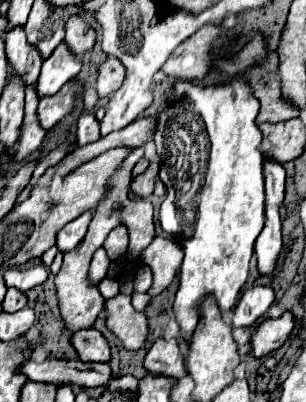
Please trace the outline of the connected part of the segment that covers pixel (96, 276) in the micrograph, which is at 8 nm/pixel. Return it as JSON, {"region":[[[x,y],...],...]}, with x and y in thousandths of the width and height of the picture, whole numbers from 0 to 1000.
{"region":[[[324,617],[324,622],[304,632],[297,662],[291,662],[291,701],[317,711],[317,706],[350,687],[356,657],[363,657],[363,647],[350,642],[350,627],[343,627],[337,617]]]}

